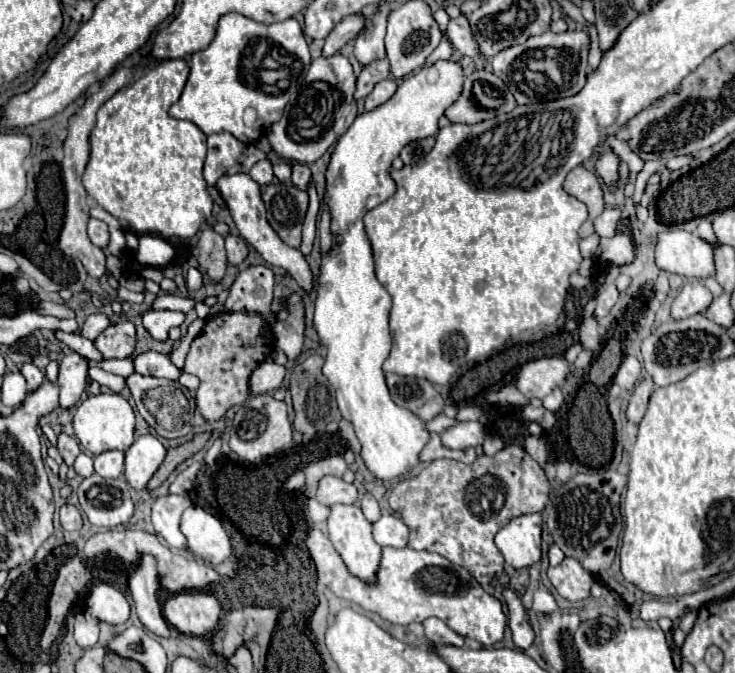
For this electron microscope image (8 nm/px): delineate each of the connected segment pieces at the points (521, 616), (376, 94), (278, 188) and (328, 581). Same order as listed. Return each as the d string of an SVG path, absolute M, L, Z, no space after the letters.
M504 587L502 595L504 595L506 605L508 605L508 627L512 629L514 643L520 649L528 649L532 645L532 641L534 641L534 631L532 631L532 627L530 627L530 623L526 619L526 611L524 611L524 607L520 603L520 597L510 587Z
M392 77L380 81L380 83L374 87L374 91L366 97L364 109L366 109L366 111L372 111L372 109L380 107L382 103L386 103L386 101L396 93L396 87L398 87L398 85L396 85L396 79L392 79Z
M274 181L262 189L262 201L266 203L270 227L286 245L298 249L302 243L302 223L308 209L308 193L292 183Z
M312 529L308 533L306 547L316 565L320 583L332 589L340 599L352 601L364 611L378 613L382 619L394 625L424 623L428 617L438 617L458 635L474 639L482 645L494 645L504 635L506 617L502 613L502 603L488 595L466 569L454 565L452 571L452 563L436 553L414 551L410 547L384 547L376 571L376 581L366 583L346 569L332 541L320 529Z

